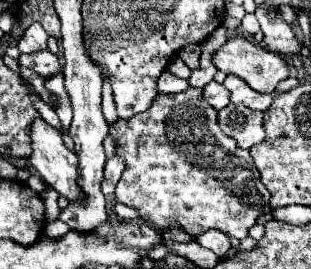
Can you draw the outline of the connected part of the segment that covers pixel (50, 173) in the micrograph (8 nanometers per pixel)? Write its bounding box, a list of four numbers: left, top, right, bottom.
[28,118,84,202]

